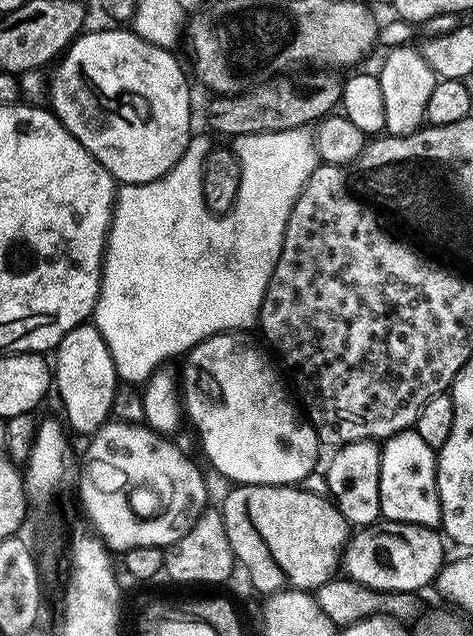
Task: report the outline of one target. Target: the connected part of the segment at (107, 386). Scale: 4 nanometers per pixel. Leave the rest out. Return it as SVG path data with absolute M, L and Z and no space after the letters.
M92 322L81 323L58 341L56 355L55 391L61 394L61 403L65 406L64 422L84 437L92 436L110 418L113 398L119 386L117 370L101 330Z

